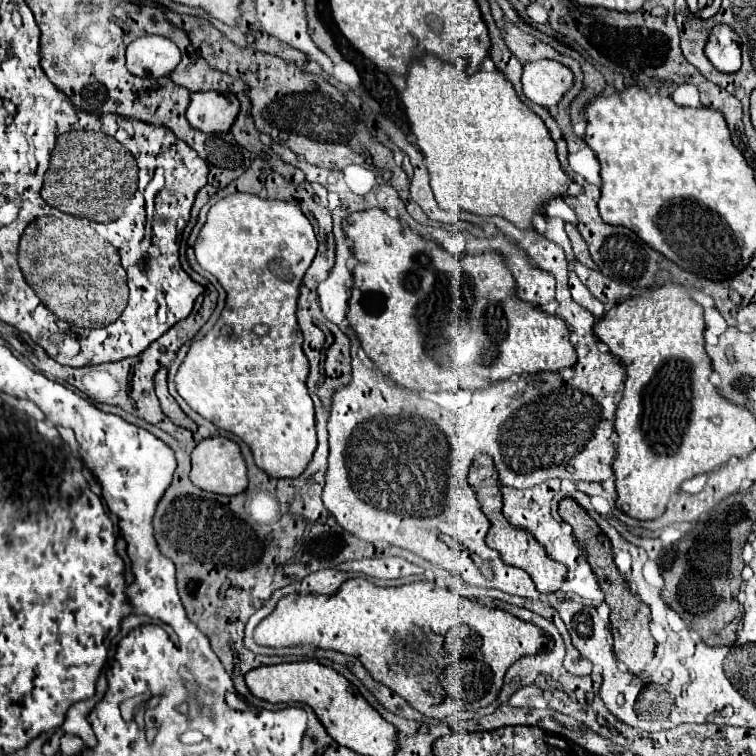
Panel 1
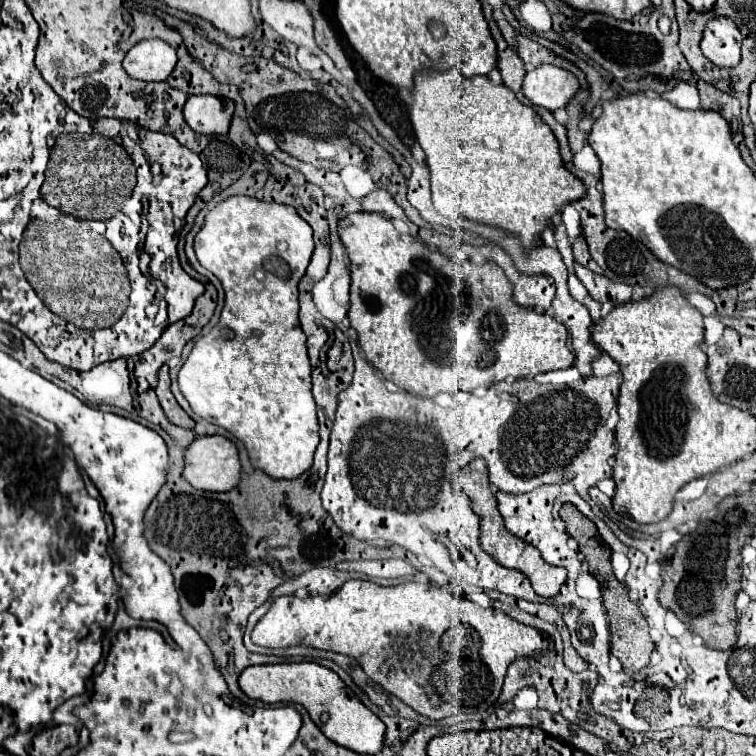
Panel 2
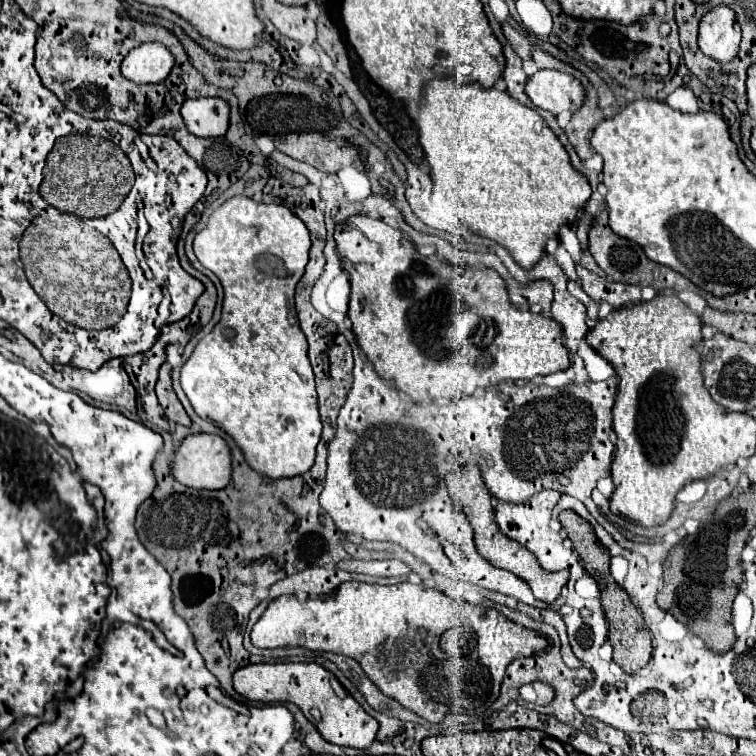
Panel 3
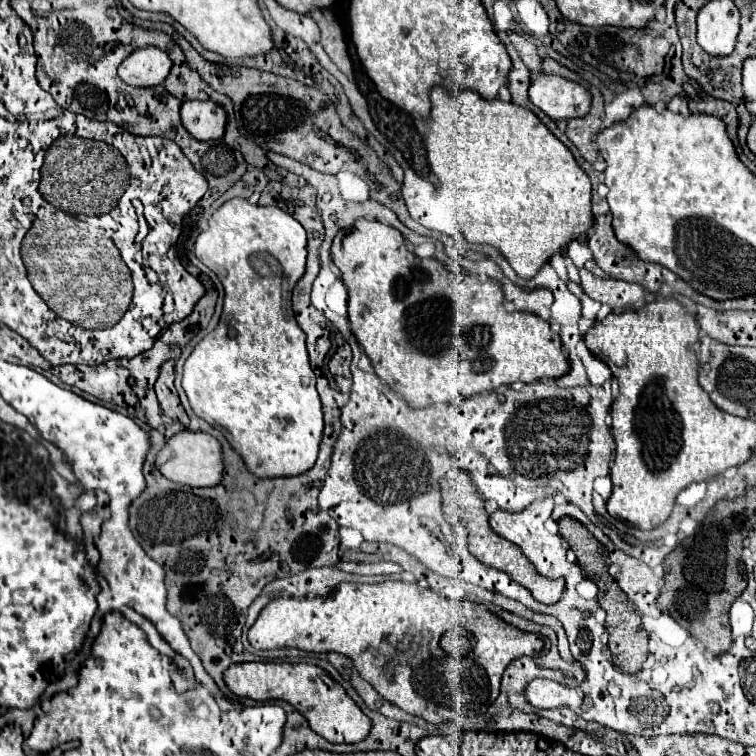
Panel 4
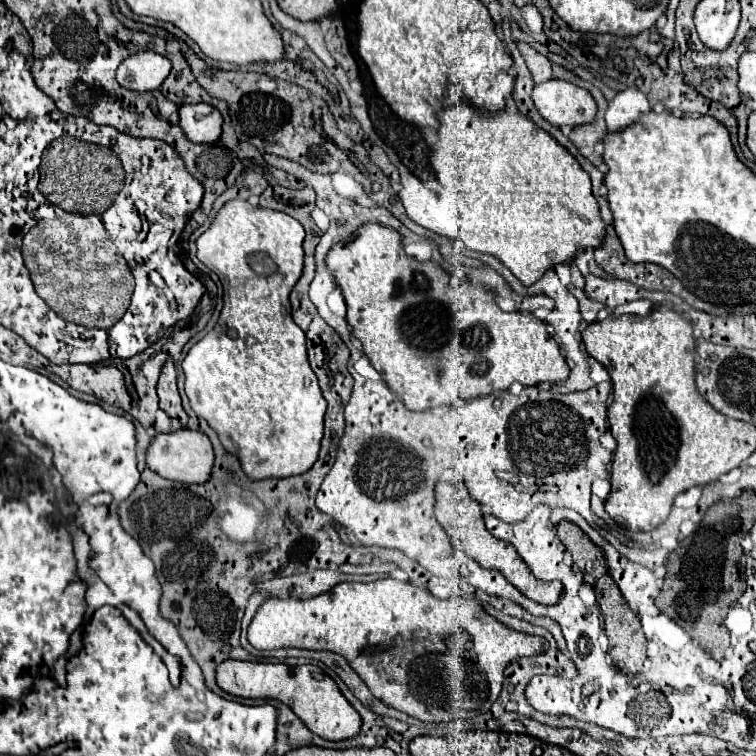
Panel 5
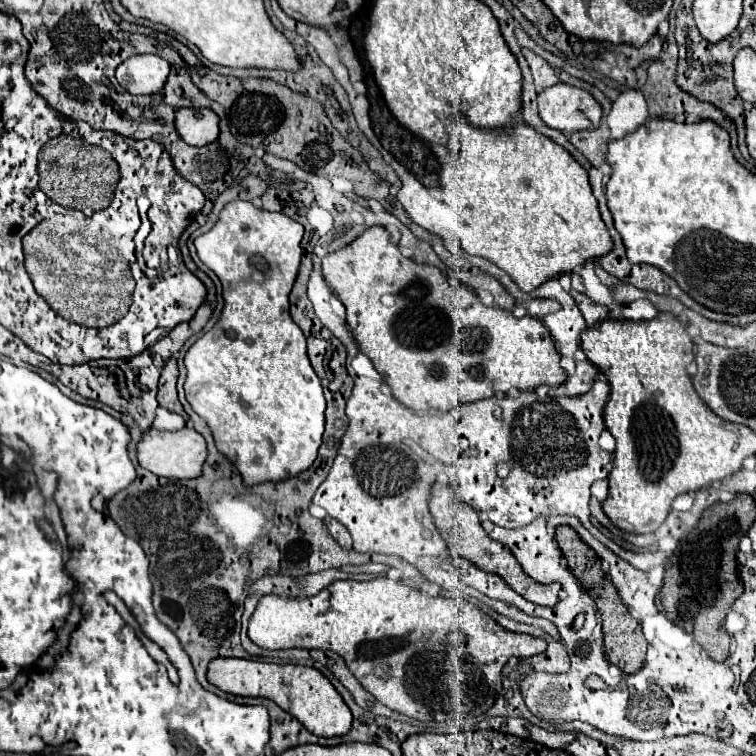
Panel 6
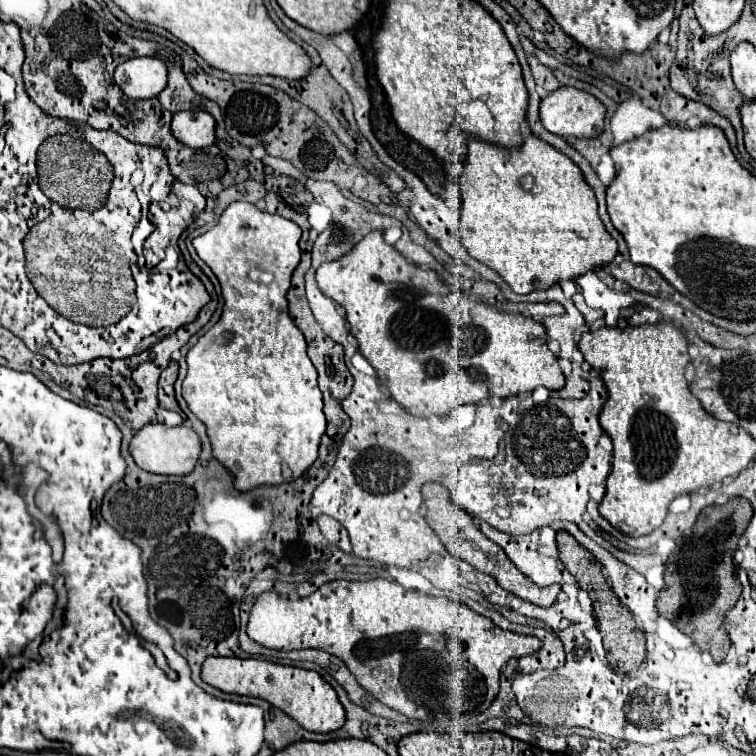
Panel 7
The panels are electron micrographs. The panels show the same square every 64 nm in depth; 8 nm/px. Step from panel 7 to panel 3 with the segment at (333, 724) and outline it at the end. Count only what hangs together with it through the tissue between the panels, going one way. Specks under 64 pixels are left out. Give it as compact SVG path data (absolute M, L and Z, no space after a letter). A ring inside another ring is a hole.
M284 662L284 664L250 664L234 672L234 690L248 700L256 702L294 702L302 708L304 716L320 730L320 734L338 746L366 750L376 740L378 720L372 718L350 694L338 696L330 686L334 674L316 662Z

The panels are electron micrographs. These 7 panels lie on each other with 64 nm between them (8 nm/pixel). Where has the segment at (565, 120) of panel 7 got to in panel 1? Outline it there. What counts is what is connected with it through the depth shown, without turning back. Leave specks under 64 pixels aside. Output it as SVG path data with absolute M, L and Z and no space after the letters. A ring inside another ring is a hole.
M548 58L526 62L522 72L524 96L546 108L560 102L564 92L572 86L572 80L574 76L568 66Z

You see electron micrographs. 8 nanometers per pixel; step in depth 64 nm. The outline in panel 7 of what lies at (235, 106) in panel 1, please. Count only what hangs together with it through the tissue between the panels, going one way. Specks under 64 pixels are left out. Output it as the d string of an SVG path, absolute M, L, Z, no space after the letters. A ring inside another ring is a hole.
M206 110L176 112L172 118L172 134L190 148L206 148L216 140L216 122Z

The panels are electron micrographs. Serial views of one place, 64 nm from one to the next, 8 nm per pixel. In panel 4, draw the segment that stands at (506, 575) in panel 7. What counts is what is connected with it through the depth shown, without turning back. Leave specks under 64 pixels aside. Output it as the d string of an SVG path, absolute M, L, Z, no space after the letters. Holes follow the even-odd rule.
M458 470L458 474L448 480L448 478L442 478L440 480L440 486L442 486L442 496L444 496L444 512L446 512L446 518L454 524L456 520L462 520L462 524L466 526L468 530L468 548L470 552L482 560L486 566L492 566L492 568L498 568L502 572L506 572L512 580L516 580L518 584L522 584L524 588L528 588L532 592L532 596L536 600L540 600L542 604L556 604L562 590L564 590L564 580L548 580L546 576L538 574L534 564L530 564L526 560L526 556L520 552L520 548L516 548L512 542L508 542L506 538L498 536L492 528L490 528L490 520L488 520L488 512L484 508L484 500L482 496L478 496L478 490L474 488L474 482L470 480L470 474L466 470Z

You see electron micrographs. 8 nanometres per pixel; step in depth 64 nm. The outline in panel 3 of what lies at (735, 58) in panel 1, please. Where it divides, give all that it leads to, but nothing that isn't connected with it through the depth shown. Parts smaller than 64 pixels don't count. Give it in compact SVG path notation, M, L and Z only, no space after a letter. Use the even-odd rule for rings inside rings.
M718 6L702 18L698 46L706 56L718 62L730 62L738 56L740 26L730 8Z

